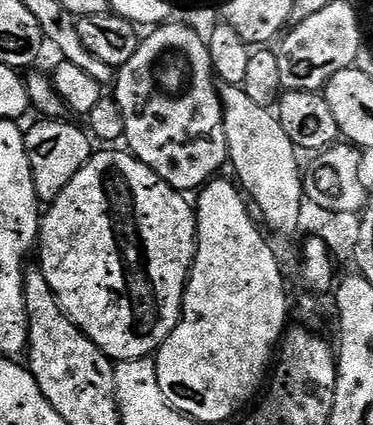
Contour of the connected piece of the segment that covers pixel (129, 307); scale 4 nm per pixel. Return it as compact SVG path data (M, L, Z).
M103 148L100 154L99 151L92 153L89 161L81 168L81 172L77 172L77 176L69 180L65 192L61 192L61 196L57 196L55 201L46 207L39 224L37 264L49 288L53 288L63 312L71 318L71 322L77 324L77 328L81 328L81 332L85 332L85 336L89 336L89 340L93 340L93 344L101 348L101 352L105 352L112 362L118 364L154 355L171 335L173 328L177 328L179 318L183 314L183 294L187 290L187 279L191 276L191 265L195 263L197 220L194 205L190 201L187 203L186 193L175 190L165 180L161 180L161 176L157 176L153 168L146 166L141 159L126 149L115 149L119 148Z

